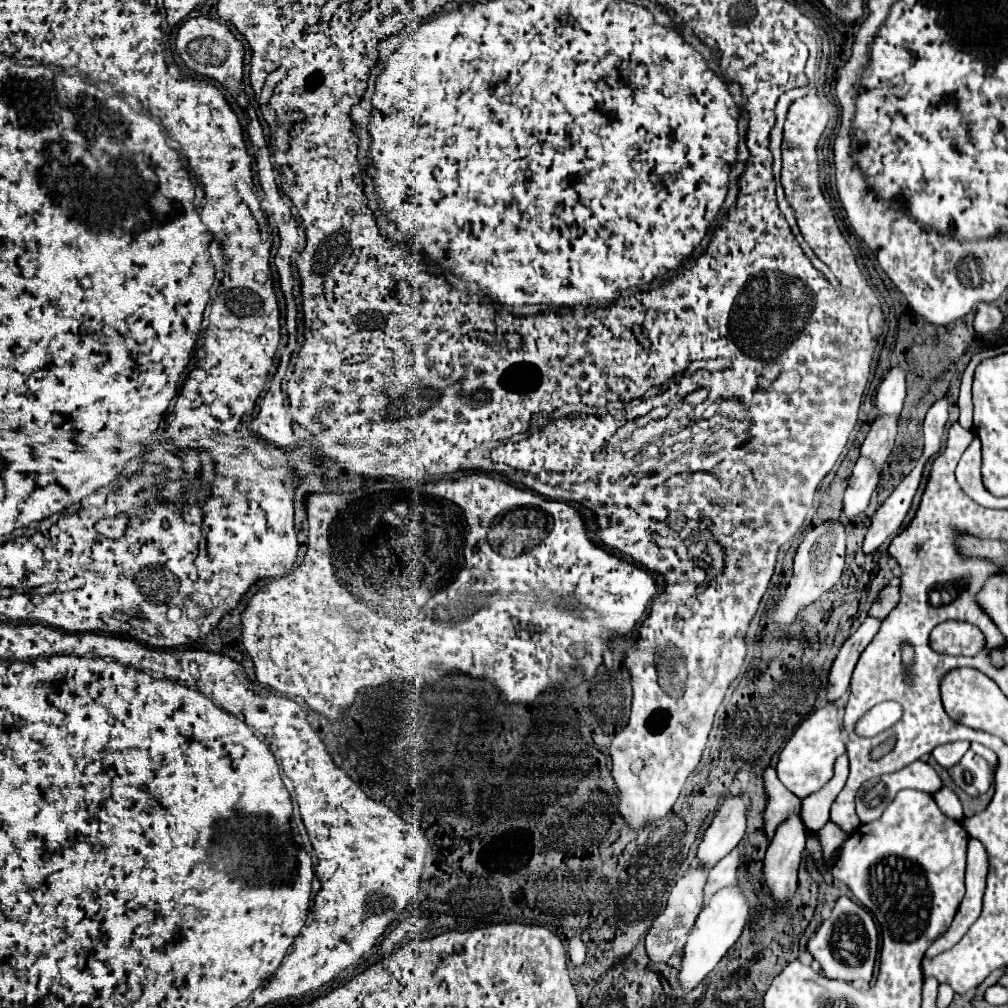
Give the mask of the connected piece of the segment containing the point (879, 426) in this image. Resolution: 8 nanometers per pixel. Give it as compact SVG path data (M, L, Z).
M898 416L876 418L860 448L860 456L874 462L876 470L882 470L882 466L886 464L890 456L890 450L896 438L896 426L898 426Z

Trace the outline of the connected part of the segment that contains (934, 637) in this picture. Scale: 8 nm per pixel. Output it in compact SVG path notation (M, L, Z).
M948 620L932 630L930 646L940 654L976 656L984 650L986 638L980 634L978 626L960 620Z

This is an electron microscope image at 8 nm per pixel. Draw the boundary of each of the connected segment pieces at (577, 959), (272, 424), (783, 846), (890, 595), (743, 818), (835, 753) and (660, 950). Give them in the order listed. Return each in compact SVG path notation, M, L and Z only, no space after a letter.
M574 936L570 938L570 944L568 944L568 956L574 964L582 964L584 958L586 958L586 944L580 940L580 936Z
M286 356L284 360L280 362L280 368L278 372L274 374L272 382L270 382L270 388L266 392L266 396L262 398L262 404L260 404L260 412L256 416L256 432L280 446L280 448L294 448L296 446L296 436L292 432L292 418L286 410L286 404L284 404L284 396L282 396L282 390L280 390L280 382L284 378L284 372L286 372Z
M802 812L788 816L776 828L764 858L764 878L774 898L788 900L798 886L798 868L806 848L806 826Z
M886 586L886 588L880 592L878 600L872 604L870 616L884 620L884 618L898 606L898 602L900 602L900 588L898 588L898 586Z
M746 794L724 798L698 848L698 860L704 866L712 868L734 846L738 846L738 842L746 834L748 810L750 810L750 798Z
M826 704L826 706L818 708L810 718L806 718L796 728L796 732L792 734L788 744L784 746L784 750L780 754L780 760L778 760L778 766L776 766L778 778L798 798L806 798L808 794L820 790L832 778L834 760L844 752L846 752L846 746L840 740L838 712L836 712L836 708L832 704Z
M694 862L686 874L676 882L676 886L672 888L670 892L670 898L668 898L668 904L666 904L666 910L654 920L650 932L646 934L646 952L650 956L650 960L654 962L664 962L668 960L678 948L684 946L686 942L686 936L690 932L690 928L694 926L702 906L704 906L704 888L706 888L706 878L708 878L708 872L710 868L704 868L700 866L700 862Z

